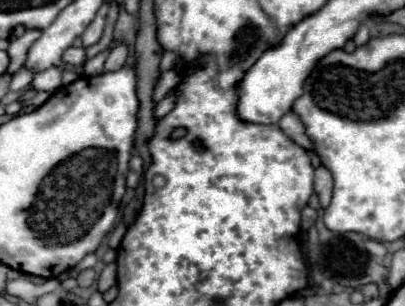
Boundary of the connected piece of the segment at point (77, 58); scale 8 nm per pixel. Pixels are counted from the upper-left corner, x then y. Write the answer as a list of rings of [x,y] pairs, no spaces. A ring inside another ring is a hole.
[[[69,47],[65,53],[63,53],[63,61],[69,63],[69,65],[81,65],[85,61],[85,49],[83,47]]]

